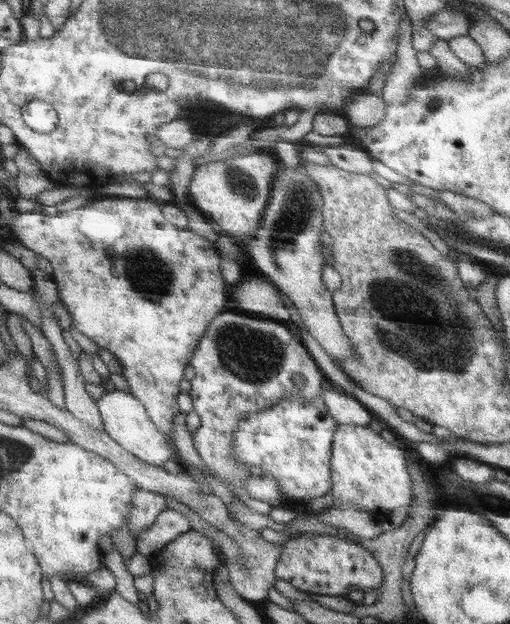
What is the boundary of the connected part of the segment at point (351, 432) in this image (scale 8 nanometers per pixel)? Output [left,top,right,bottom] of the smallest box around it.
[329,425,412,520]

